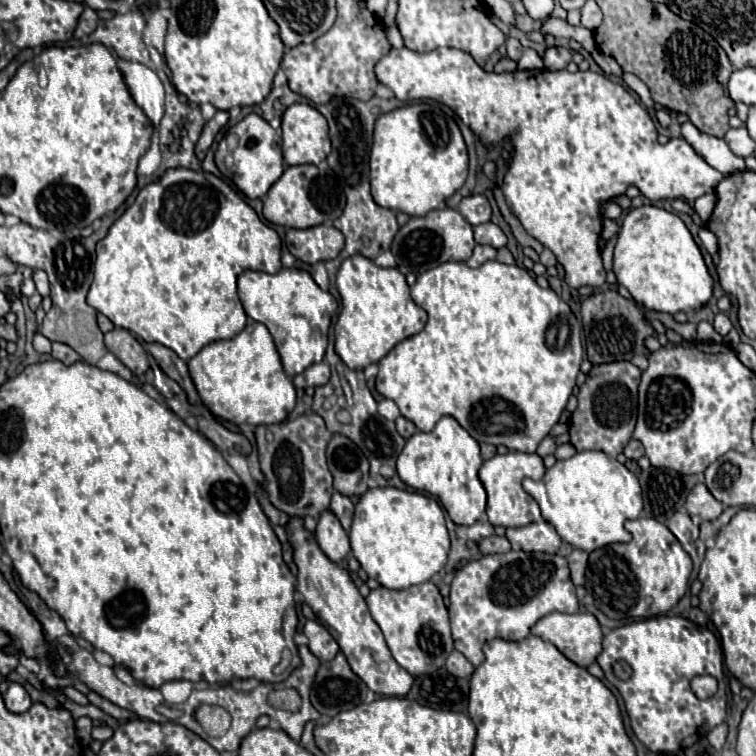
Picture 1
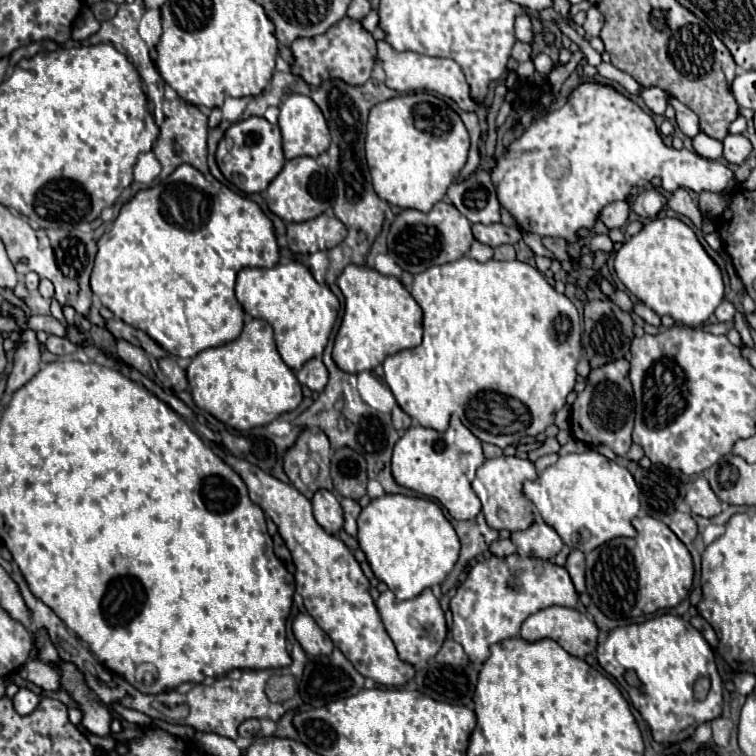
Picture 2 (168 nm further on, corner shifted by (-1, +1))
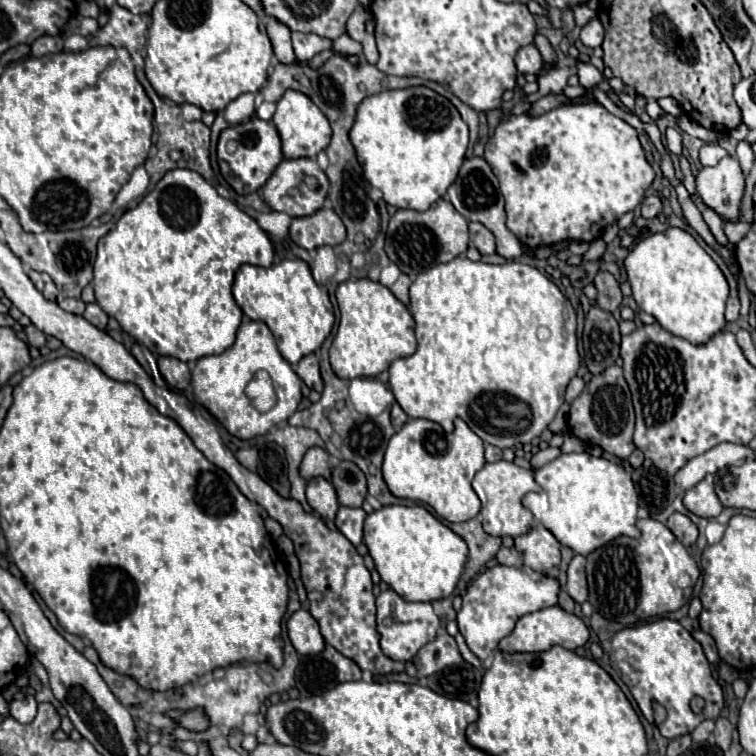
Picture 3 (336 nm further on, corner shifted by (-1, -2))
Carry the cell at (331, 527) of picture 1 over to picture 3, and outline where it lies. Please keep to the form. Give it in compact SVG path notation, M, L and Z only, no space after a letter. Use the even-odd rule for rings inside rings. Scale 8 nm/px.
M322 476L310 478L308 486L306 486L306 498L308 498L308 504L314 508L314 512L318 512L324 520L336 518L340 504L336 500L334 486L326 478L322 478Z

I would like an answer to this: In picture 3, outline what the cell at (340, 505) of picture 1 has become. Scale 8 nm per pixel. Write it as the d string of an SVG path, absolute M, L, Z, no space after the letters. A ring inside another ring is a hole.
M340 506L338 514L336 514L336 528L354 544L358 546L362 542L362 524L364 524L366 512L362 508L346 508Z

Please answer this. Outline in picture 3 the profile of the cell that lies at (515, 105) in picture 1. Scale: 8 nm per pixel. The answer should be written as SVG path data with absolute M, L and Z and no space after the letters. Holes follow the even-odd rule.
M600 102L574 104L574 110L566 110L566 112L546 112L542 116L536 116L534 124L532 122L518 122L518 132L506 132L502 136L504 136L502 142L490 140L490 146L494 146L494 148L486 148L484 160L492 166L492 172L500 180L500 192L506 200L506 226L528 248L552 246L552 244L558 244L564 240L596 240L596 238L600 238L610 224L618 222L626 212L634 212L642 204L646 190L650 188L650 184L654 180L654 172L652 172L650 162L644 154L644 148L638 140L638 132L630 124L626 124L622 118L610 114Z

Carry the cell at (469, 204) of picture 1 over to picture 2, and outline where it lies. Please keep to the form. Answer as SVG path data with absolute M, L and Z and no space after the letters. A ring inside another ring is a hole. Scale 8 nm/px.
M476 171L462 183L454 183L448 189L452 205L470 223L496 223L500 221L500 203L496 187L486 171Z

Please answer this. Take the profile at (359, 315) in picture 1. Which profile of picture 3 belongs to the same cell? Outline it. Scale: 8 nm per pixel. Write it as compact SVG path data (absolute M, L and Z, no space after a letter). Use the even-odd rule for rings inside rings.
M346 280L336 288L340 308L338 332L330 346L330 364L338 378L376 376L390 368L396 358L406 358L416 352L414 318L408 308L380 282Z

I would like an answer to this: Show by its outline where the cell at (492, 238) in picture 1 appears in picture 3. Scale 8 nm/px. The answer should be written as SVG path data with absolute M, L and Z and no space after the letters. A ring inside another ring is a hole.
M480 222L470 224L470 240L478 248L480 254L494 254L494 250L496 250L494 234Z

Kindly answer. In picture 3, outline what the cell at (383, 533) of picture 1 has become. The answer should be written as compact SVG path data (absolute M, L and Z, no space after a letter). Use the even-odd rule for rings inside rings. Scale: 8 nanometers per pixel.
M382 506L366 516L364 544L380 578L404 600L434 602L450 596L462 576L468 546L422 506Z

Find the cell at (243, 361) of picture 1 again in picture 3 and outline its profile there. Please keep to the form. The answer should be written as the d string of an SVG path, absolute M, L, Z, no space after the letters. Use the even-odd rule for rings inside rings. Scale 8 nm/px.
M246 320L240 324L240 328L236 332L236 340L228 350L224 350L218 356L204 356L196 362L196 366L192 370L192 388L194 388L194 400L198 404L202 404L232 436L236 436L240 440L250 440L254 436L262 436L272 426L288 420L296 412L298 402L302 398L298 374L280 356L274 336L270 334L268 326L264 322L254 322L254 320ZM258 370L266 370L272 376L276 396L278 396L276 406L264 414L260 414L256 408L252 408L250 400L244 394L246 384Z

